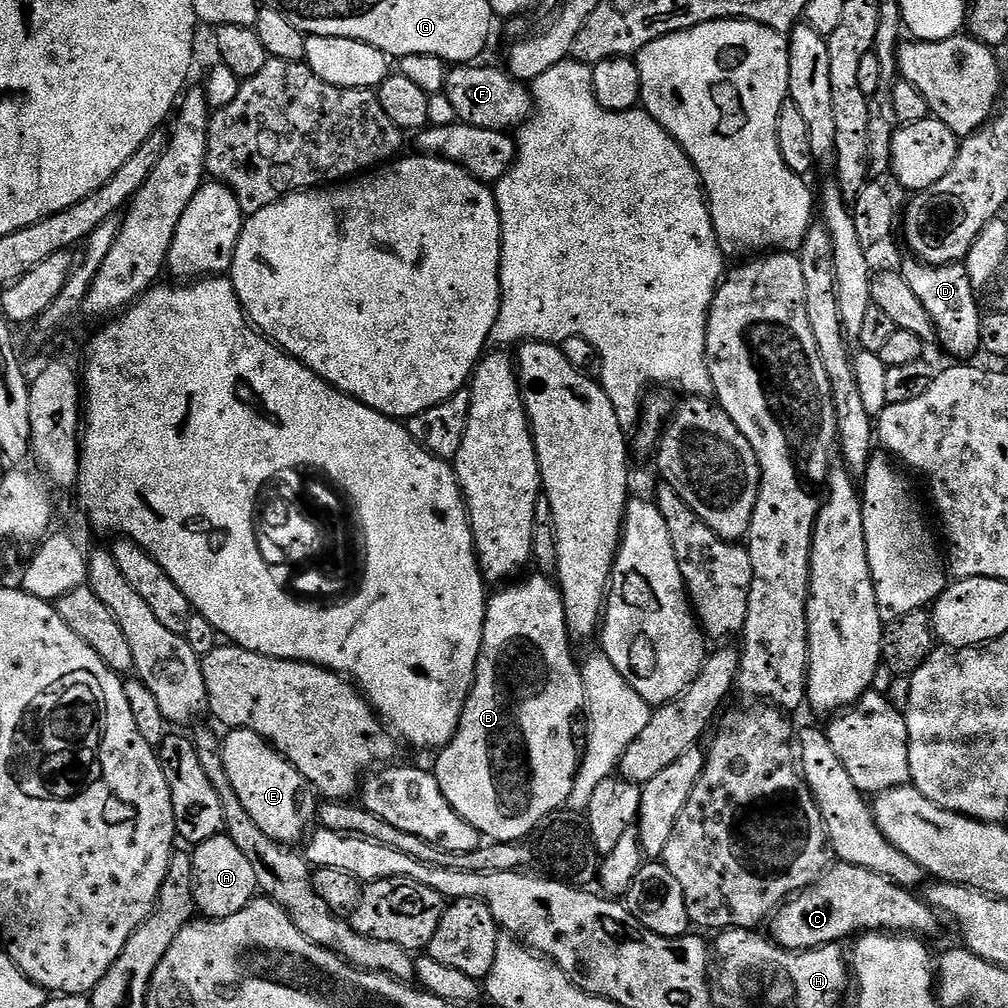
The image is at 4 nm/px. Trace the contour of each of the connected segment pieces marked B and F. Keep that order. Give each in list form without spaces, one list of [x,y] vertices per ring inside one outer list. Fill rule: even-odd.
[[[535,574],[529,580],[521,579],[519,582],[509,583],[487,597],[484,609],[484,633],[482,634],[482,646],[480,657],[476,663],[476,679],[472,681],[472,689],[468,692],[468,701],[460,712],[460,725],[454,738],[444,748],[439,749],[434,767],[434,775],[446,802],[457,812],[470,826],[480,831],[481,837],[492,842],[511,844],[523,841],[523,836],[528,836],[536,827],[543,825],[553,814],[561,811],[568,804],[572,793],[572,787],[576,781],[576,770],[580,767],[582,759],[581,741],[576,741],[576,723],[581,723],[586,712],[584,698],[584,673],[581,665],[576,664],[572,657],[572,644],[566,614],[564,613],[564,598],[560,595],[560,589],[555,583],[552,584],[547,575]]]
[[[480,62],[457,64],[448,73],[443,95],[448,96],[454,105],[457,121],[495,132],[507,133],[509,130],[519,129],[534,111],[529,85],[508,75],[503,67],[483,68],[482,65]]]

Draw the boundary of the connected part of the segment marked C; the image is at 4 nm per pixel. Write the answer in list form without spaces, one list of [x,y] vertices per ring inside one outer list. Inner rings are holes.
[[[836,862],[801,892],[784,901],[770,916],[770,936],[790,952],[805,952],[823,944],[844,942],[847,936],[869,932],[911,934],[929,938],[936,932],[937,913],[907,887],[853,864]]]

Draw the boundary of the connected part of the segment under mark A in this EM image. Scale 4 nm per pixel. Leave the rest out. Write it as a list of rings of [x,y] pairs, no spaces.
[[[226,834],[210,838],[206,842],[195,845],[191,849],[194,866],[194,898],[196,911],[205,920],[221,920],[230,918],[230,914],[238,914],[250,901],[257,899],[258,889],[254,878],[254,866],[250,866],[250,858],[234,846],[234,842]]]

